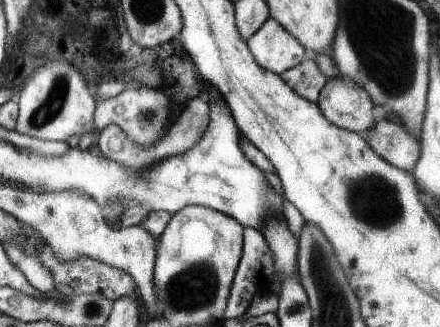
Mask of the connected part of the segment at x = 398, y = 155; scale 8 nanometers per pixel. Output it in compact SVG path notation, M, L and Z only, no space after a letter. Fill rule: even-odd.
M382 119L364 134L364 139L373 152L392 167L410 172L418 159L418 137L410 137L400 123Z

